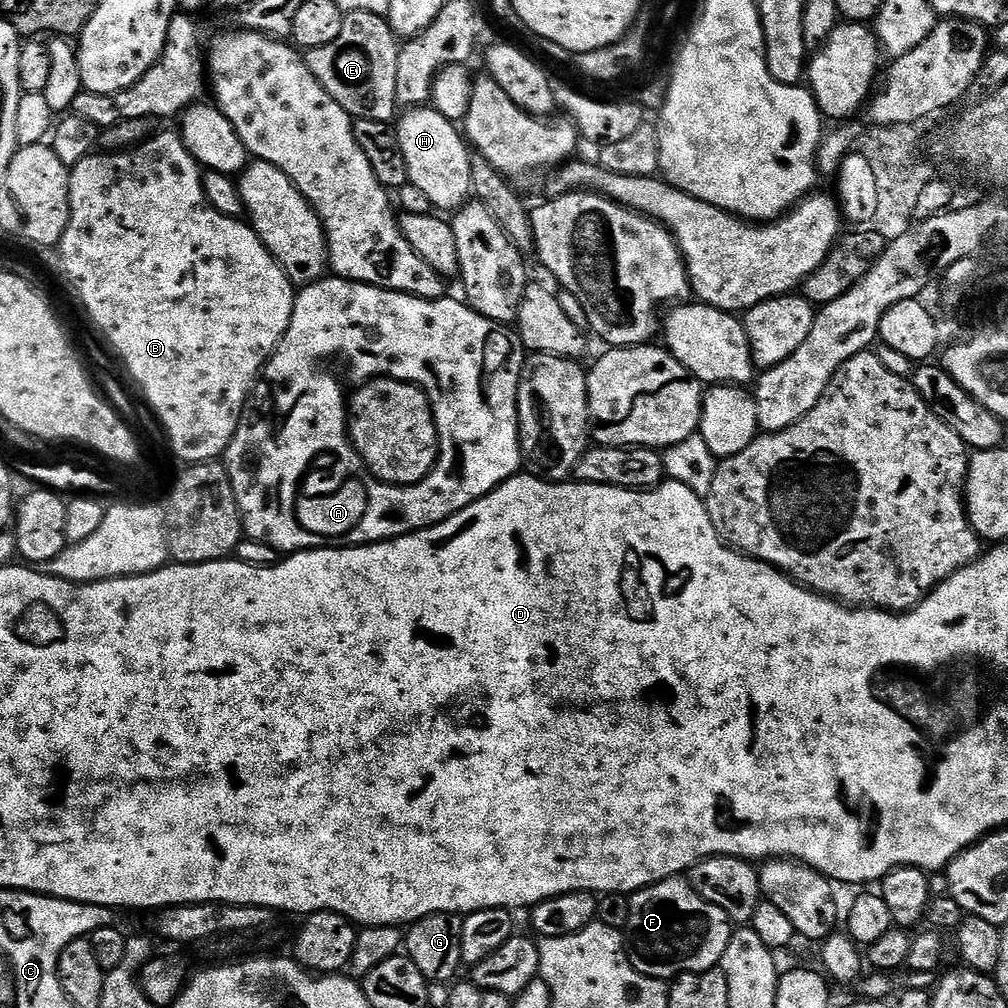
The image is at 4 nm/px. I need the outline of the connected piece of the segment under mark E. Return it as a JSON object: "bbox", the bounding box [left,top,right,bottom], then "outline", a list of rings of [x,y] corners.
{"bbox":[302,12,400,124],"outline":[[[349,12],[342,22],[342,34],[326,46],[307,49],[302,59],[326,94],[330,94],[338,106],[345,108],[349,116],[386,124],[395,121],[398,116],[396,91],[400,49],[398,37],[383,15]]]}

